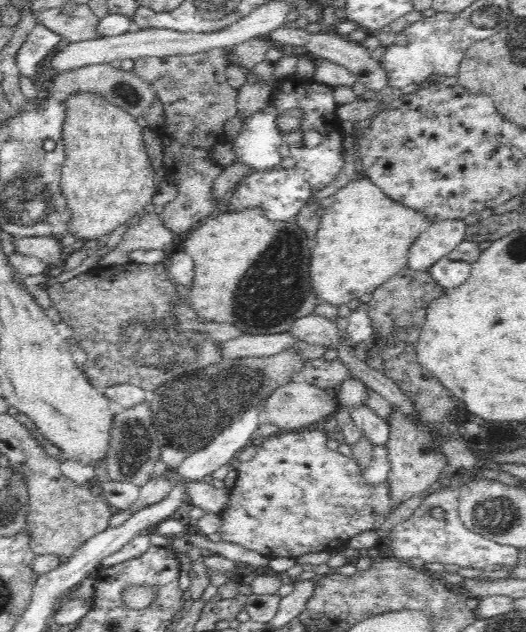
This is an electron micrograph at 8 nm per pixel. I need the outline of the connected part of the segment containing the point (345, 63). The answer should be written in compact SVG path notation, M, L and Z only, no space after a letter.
M286 25L269 33L267 38L283 45L293 45L299 51L305 51L312 58L325 59L347 68L352 74L355 74L358 82L364 84L367 90L373 90L378 93L378 91L383 90L388 85L387 72L381 67L379 61L371 57L372 51L364 48L362 43L351 42L351 40L338 33L325 34L325 32L320 31L318 34L310 34L306 28Z

